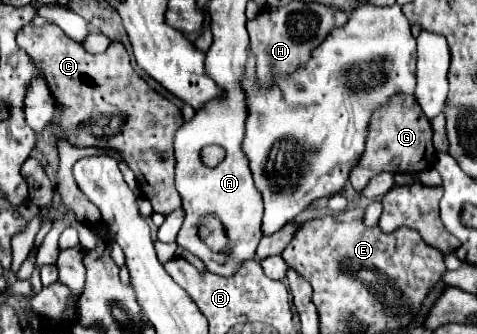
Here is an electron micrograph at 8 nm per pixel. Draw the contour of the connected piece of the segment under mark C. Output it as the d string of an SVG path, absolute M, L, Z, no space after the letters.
M26 25L16 35L18 45L44 69L46 83L62 105L66 105L66 111L62 117L54 117L54 123L50 125L54 135L64 133L74 145L82 147L100 147L100 149L112 149L116 151L122 161L130 165L130 169L136 173L136 179L140 183L142 195L152 203L156 213L172 213L180 207L180 195L174 187L174 149L172 139L176 129L182 125L182 113L180 109L162 97L158 91L154 91L134 69L130 63L130 57L122 43L110 43L110 47L100 53L92 55L88 53L80 43L70 39L58 25Z

